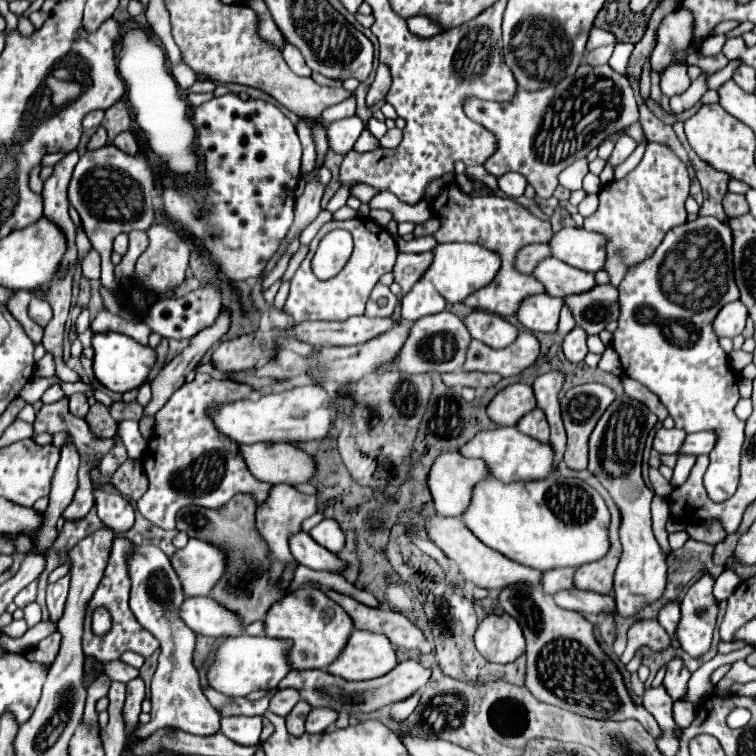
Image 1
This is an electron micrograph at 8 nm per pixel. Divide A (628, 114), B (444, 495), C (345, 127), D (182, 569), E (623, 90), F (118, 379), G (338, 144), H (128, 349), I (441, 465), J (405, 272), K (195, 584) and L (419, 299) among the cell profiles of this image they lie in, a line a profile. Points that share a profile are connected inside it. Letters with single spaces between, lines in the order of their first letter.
A E
B I
C G
D K
F H
J
L

